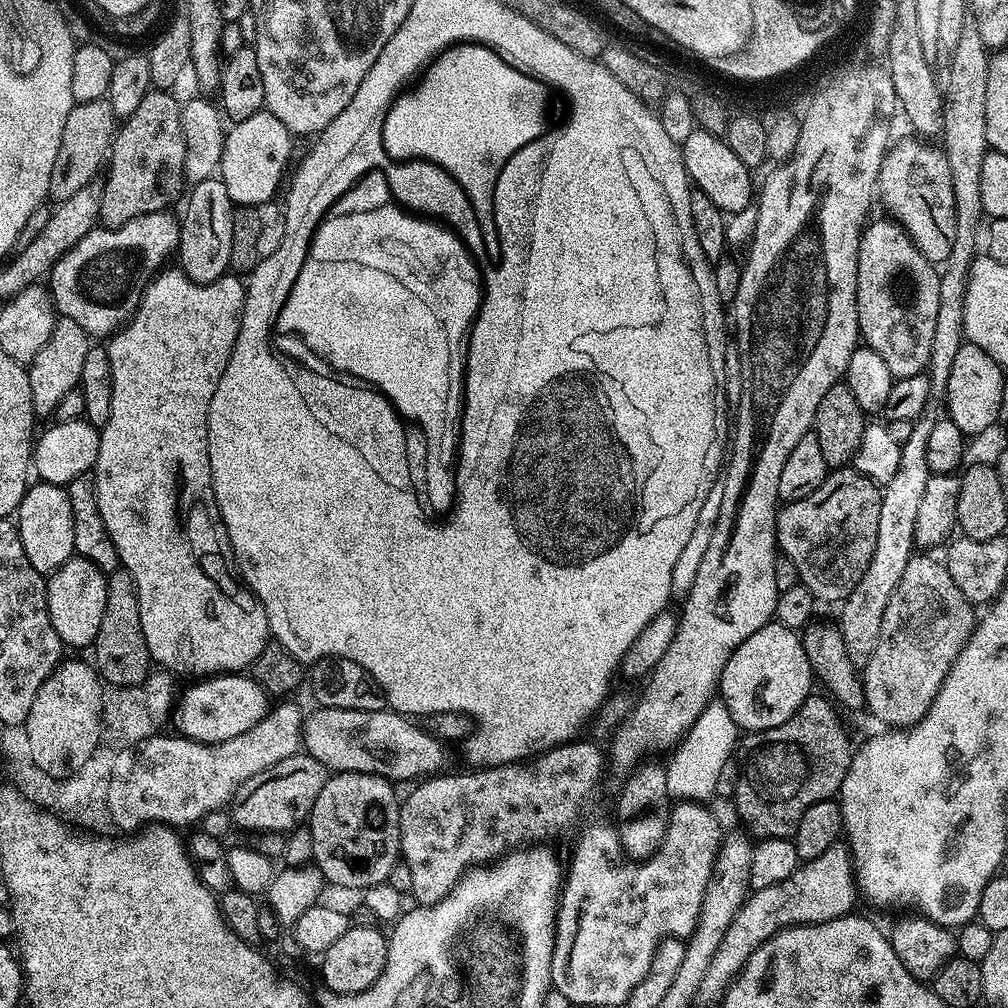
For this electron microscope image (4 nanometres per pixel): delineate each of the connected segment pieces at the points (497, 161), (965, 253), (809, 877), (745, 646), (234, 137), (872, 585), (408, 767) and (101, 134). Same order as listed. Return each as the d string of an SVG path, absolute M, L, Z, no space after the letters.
M461 42L449 47L424 69L419 80L420 85L413 92L405 91L397 96L387 116L395 120L403 118L406 132L408 128L407 155L412 157L415 152L426 154L426 160L442 166L460 183L462 190L472 192L471 203L492 200L496 172L500 166L508 166L502 162L508 162L516 152L552 136L546 128L546 98L542 98L540 80L522 74L522 70L514 70L514 66L502 62L496 52L483 44Z
M971 26L962 30L958 46L950 54L948 64L948 85L942 88L944 97L944 130L942 147L946 162L950 162L950 182L954 186L954 214L956 215L956 233L954 246L944 259L940 272L938 290L938 322L934 326L934 342L930 342L930 358L926 375L932 382L933 397L943 397L948 391L950 366L958 354L964 338L964 285L968 271L977 255L976 219L984 216L980 178L982 176L982 158L989 151L986 138L986 70L990 50L982 42L978 30Z
M840 842L832 844L826 854L803 861L794 874L786 878L786 882L755 889L744 901L738 914L734 914L734 922L730 922L722 942L718 942L718 950L714 950L714 958L710 958L710 967L702 978L699 1003L719 1005L754 950L761 948L777 932L801 924L838 920L853 911L852 903L855 900L858 900L858 890L854 885L852 860L847 847Z
M769 626L746 638L730 654L719 691L736 725L753 733L765 732L786 722L802 706L805 695L813 691L812 684L814 688L812 667L804 658L804 647L799 644L797 633L790 628Z
M266 110L232 124L227 129L218 178L226 186L226 194L230 194L233 205L261 206L279 188L281 191L282 181L289 171L288 159L292 156L292 143L292 133L286 130L286 126L282 126L282 122L278 122L278 118L274 118L274 114Z
M925 410L914 421L909 440L900 445L898 471L882 486L880 493L882 510L878 513L878 542L874 542L874 554L870 554L870 562L858 586L854 586L852 593L839 605L838 627L842 642L846 642L850 662L860 670L867 666L870 654L874 654L878 630L882 630L882 614L886 614L886 602L890 602L890 594L894 594L894 586L898 586L906 562L910 562L914 555L914 526L930 475L926 466L926 438L930 438L930 430L934 430L936 421L937 417L931 416L931 411Z
M317 707L302 724L302 748L333 773L372 772L386 780L419 781L441 771L445 745L407 715L385 710L338 710Z
M107 99L94 102L73 103L70 114L66 114L66 126L62 126L62 142L58 146L58 158L54 158L54 170L50 174L50 186L48 187L48 200L59 202L66 198L74 198L78 190L82 190L87 184L97 179L96 174L105 167L110 155L110 149L117 131L118 121L110 110Z

